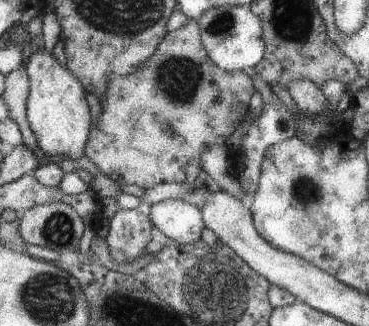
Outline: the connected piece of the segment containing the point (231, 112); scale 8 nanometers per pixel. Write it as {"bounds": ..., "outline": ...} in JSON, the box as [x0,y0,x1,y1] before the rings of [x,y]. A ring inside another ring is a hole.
{"bounds":[83,18,254,190],"outline":[[[187,18],[187,23],[183,27],[166,32],[163,40],[155,48],[154,54],[140,66],[138,71],[134,71],[129,75],[106,74],[104,76],[107,80],[107,90],[103,92],[103,97],[99,100],[100,114],[98,114],[96,126],[90,128],[89,138],[84,147],[83,154],[89,158],[90,162],[102,174],[105,174],[110,180],[118,182],[118,184],[136,184],[136,186],[141,186],[146,190],[158,183],[182,182],[184,180],[184,164],[187,161],[190,162],[193,158],[198,159],[200,153],[209,146],[220,146],[222,143],[227,143],[233,130],[238,127],[240,120],[244,118],[248,108],[248,100],[254,91],[249,74],[250,72],[247,70],[227,73],[216,66],[208,58],[207,51],[203,47],[202,30],[199,28],[199,24],[195,20]]]}

